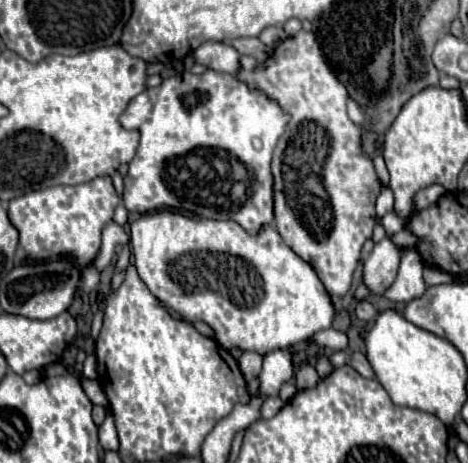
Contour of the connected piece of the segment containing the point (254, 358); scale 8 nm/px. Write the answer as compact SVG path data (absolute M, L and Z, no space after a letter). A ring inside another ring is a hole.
M243 352L243 354L237 358L237 362L239 362L239 370L243 372L243 378L245 378L247 382L259 376L263 360L261 360L261 356L259 356L257 352Z

